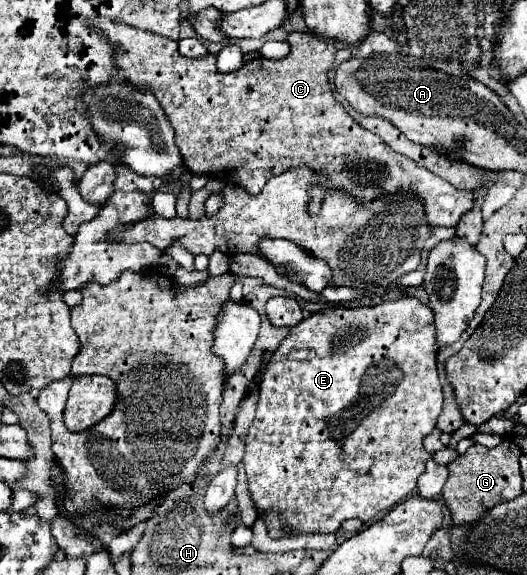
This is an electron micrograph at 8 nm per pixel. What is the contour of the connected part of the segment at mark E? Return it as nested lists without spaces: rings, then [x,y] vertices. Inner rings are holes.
[[[405,297],[399,301],[379,303],[373,307],[335,307],[323,309],[313,313],[311,317],[303,319],[295,327],[289,329],[289,335],[281,341],[279,349],[267,363],[261,383],[259,383],[259,403],[255,411],[255,421],[247,435],[247,449],[245,449],[245,471],[249,479],[249,491],[257,505],[259,515],[267,521],[271,535],[283,537],[283,527],[289,527],[291,533],[329,533],[339,531],[341,523],[347,519],[361,519],[369,521],[381,511],[389,511],[401,501],[409,499],[417,487],[417,479],[425,473],[425,463],[431,459],[431,453],[423,449],[423,439],[435,429],[437,417],[443,405],[443,391],[437,381],[437,361],[435,361],[435,325],[433,325],[433,311],[423,305],[415,297]]]

